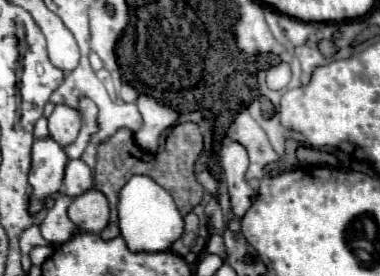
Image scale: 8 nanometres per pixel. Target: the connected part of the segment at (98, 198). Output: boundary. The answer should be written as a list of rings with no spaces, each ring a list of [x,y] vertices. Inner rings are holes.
[[[89,189],[77,195],[69,207],[69,219],[83,231],[101,233],[109,223],[107,197],[97,189]]]

